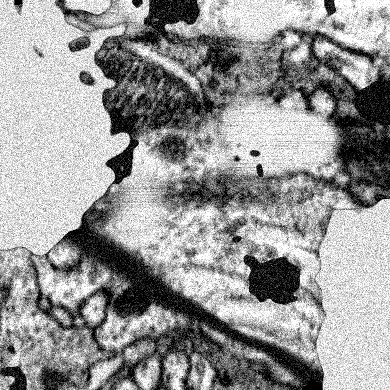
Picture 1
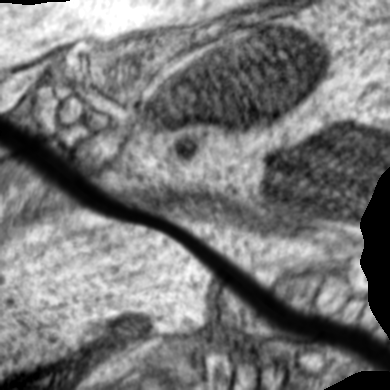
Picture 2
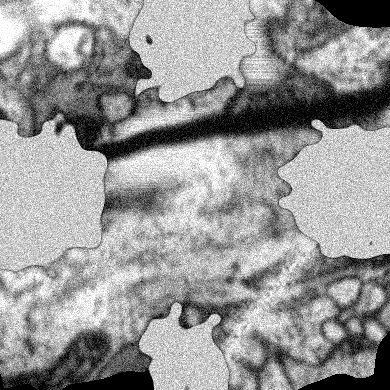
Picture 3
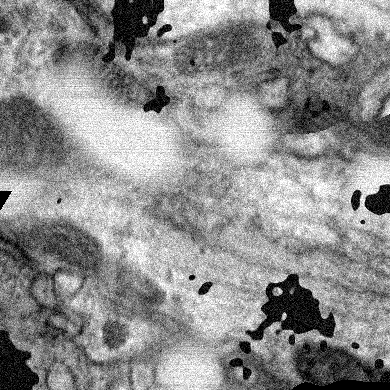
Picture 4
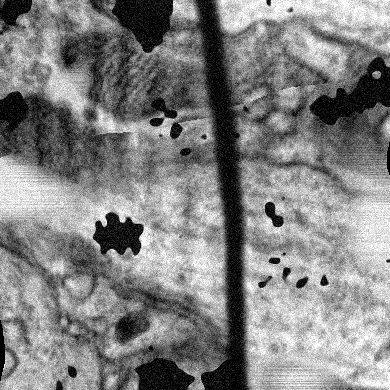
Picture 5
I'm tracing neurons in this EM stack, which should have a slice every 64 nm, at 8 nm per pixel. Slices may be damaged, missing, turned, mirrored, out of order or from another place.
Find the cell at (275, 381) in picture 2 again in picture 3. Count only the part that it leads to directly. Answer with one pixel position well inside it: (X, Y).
(248, 348)

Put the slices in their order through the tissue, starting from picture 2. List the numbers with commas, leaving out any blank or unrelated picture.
2, 1, 5, 4, 3

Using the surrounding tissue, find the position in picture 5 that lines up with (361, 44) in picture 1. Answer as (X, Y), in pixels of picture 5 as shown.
(343, 33)

